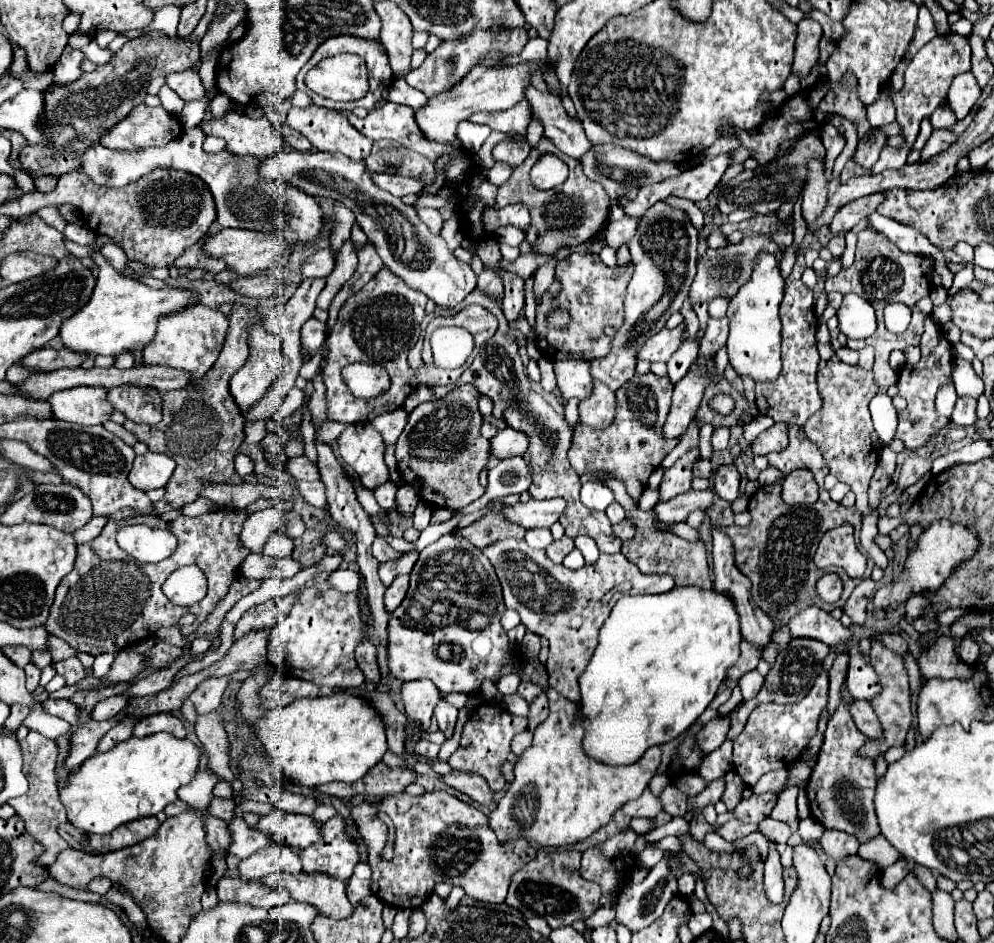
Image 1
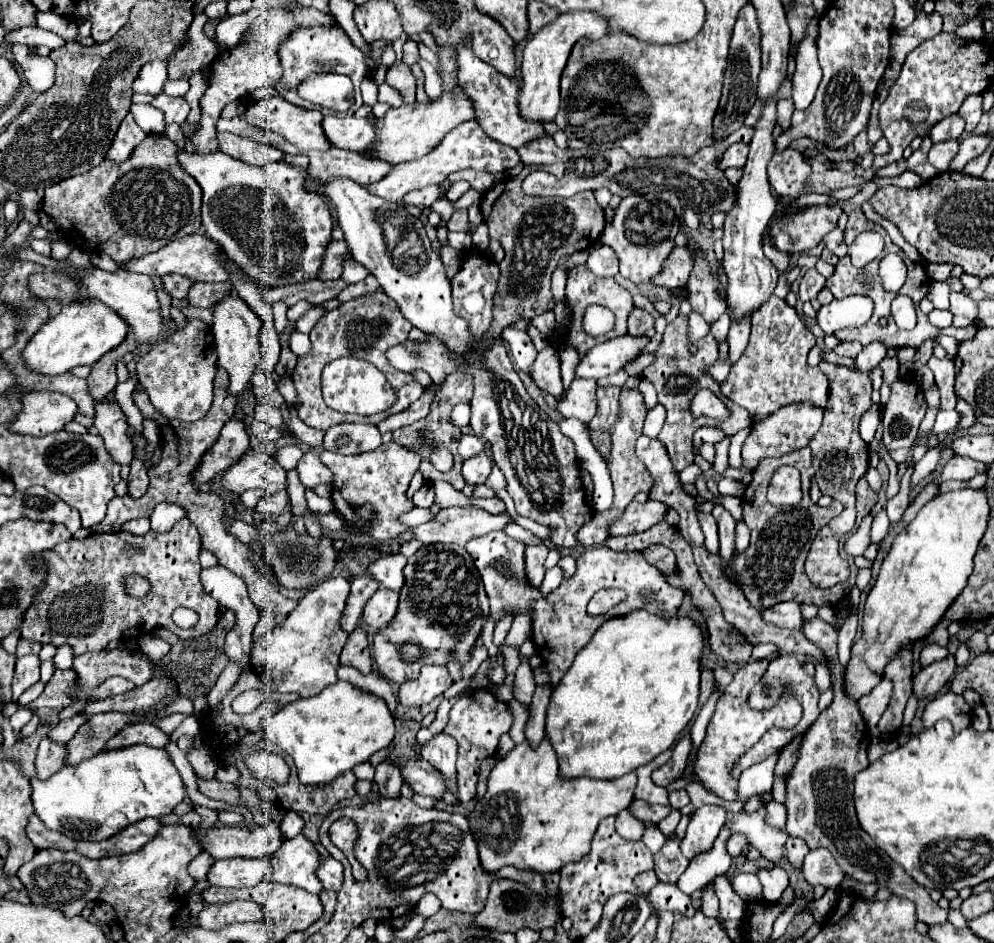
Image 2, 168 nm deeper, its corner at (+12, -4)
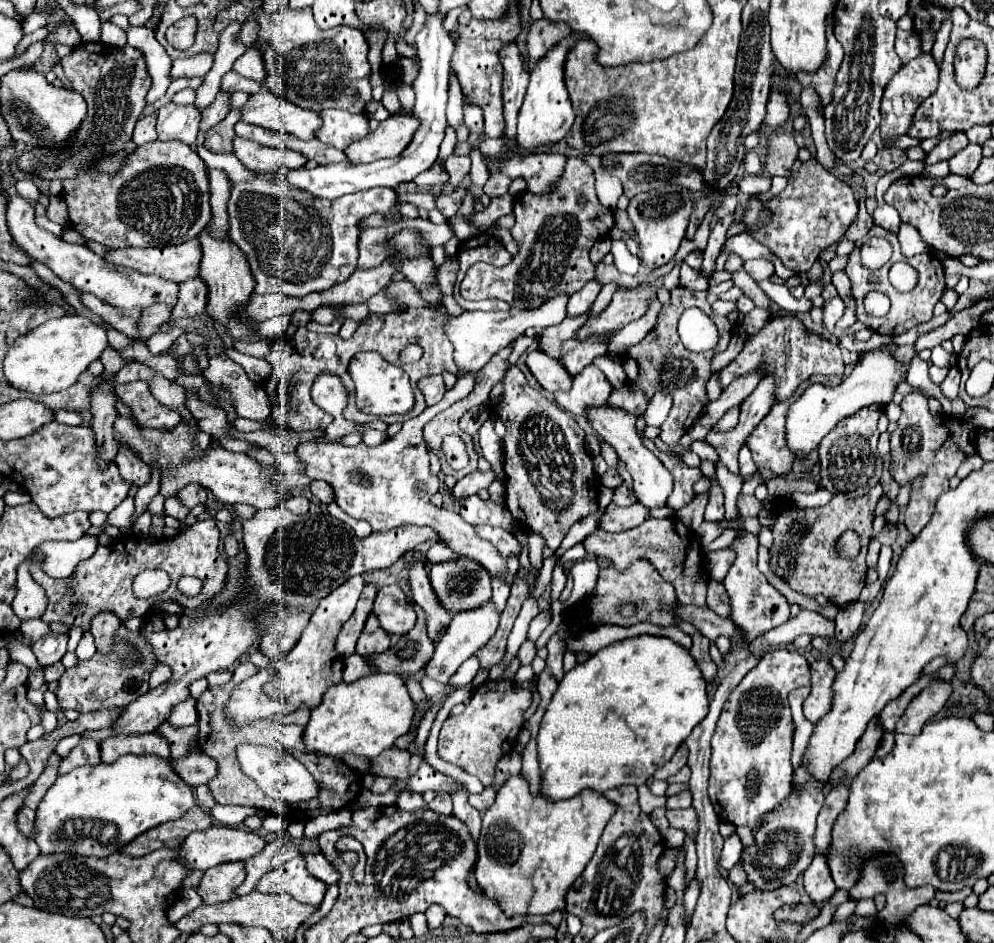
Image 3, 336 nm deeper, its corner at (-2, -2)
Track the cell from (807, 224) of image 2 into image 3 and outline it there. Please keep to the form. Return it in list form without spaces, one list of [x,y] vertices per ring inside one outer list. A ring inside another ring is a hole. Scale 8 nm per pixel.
[[[815,158],[803,162],[803,166],[795,170],[795,178],[787,184],[787,188],[769,202],[773,206],[771,210],[775,210],[775,222],[771,222],[771,226],[767,226],[763,234],[751,236],[765,244],[773,254],[781,258],[787,268],[795,272],[807,272],[821,250],[843,238],[847,226],[855,220],[858,213],[851,188],[835,178]]]

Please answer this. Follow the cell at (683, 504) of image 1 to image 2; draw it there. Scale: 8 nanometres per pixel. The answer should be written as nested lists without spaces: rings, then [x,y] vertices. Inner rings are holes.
[[[647,500],[643,504],[631,502],[625,508],[625,512],[621,514],[621,518],[617,518],[609,526],[609,534],[611,536],[627,536],[627,534],[635,534],[635,532],[645,532],[653,524],[661,522],[667,510],[669,510],[669,506],[661,504],[657,500]]]

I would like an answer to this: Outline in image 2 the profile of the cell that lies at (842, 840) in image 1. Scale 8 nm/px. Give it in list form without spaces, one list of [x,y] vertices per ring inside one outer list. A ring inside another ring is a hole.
[[[817,848],[811,850],[805,856],[803,862],[803,876],[809,886],[839,886],[841,884],[841,868],[833,860],[831,852],[827,848]]]

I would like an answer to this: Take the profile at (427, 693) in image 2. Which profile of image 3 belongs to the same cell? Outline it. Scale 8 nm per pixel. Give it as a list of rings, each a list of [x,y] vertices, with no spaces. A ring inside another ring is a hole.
[[[493,604],[481,606],[479,610],[465,610],[463,614],[453,616],[453,620],[451,620],[445,636],[435,646],[435,656],[425,666],[425,676],[437,680],[439,684],[447,684],[451,680],[451,676],[459,670],[459,666],[489,642],[489,638],[497,630],[497,626],[499,626],[499,612],[495,610]]]

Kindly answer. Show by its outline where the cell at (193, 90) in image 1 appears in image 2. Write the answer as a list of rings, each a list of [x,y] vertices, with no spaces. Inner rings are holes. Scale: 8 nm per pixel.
[[[163,92],[159,96],[155,96],[151,106],[159,108],[165,114],[165,124],[173,124],[173,122],[183,124],[189,114],[189,106],[183,98],[169,98]]]

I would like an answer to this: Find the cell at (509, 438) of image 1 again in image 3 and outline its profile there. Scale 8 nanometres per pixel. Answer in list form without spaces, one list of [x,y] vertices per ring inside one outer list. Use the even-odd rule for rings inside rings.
[[[475,470],[471,474],[467,474],[465,478],[461,478],[455,486],[453,486],[453,496],[455,498],[467,498],[471,494],[477,494],[479,490],[483,488],[489,488],[489,484],[495,480],[495,472],[493,470],[487,470],[487,472],[481,472],[481,470]]]

